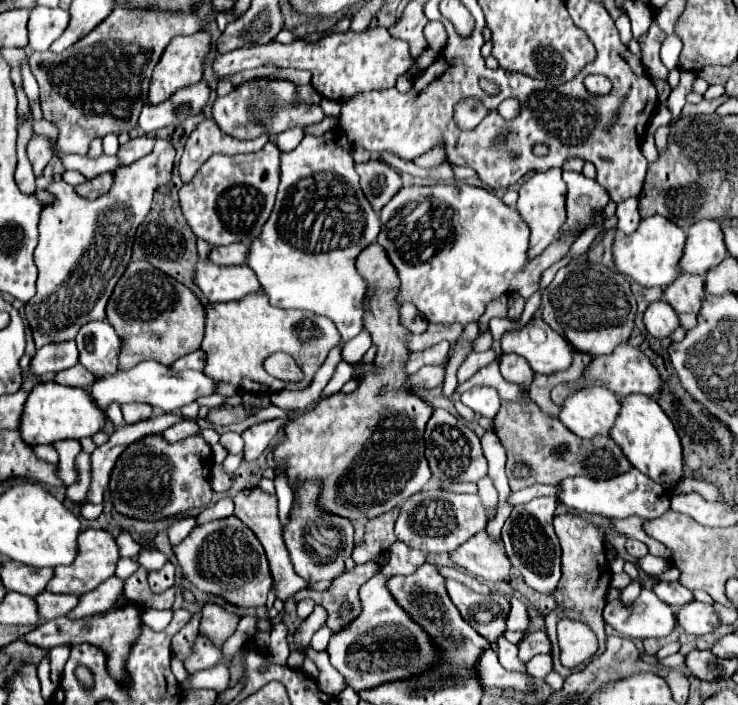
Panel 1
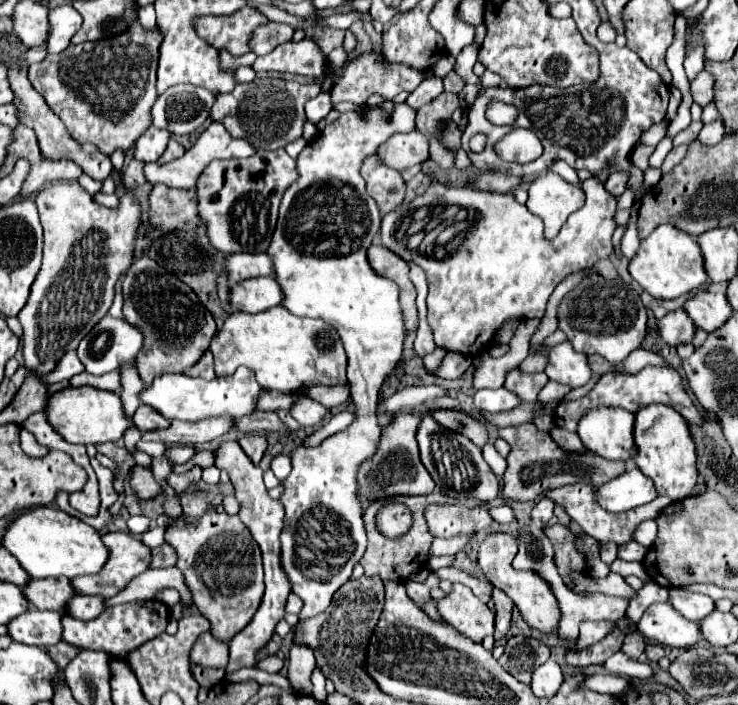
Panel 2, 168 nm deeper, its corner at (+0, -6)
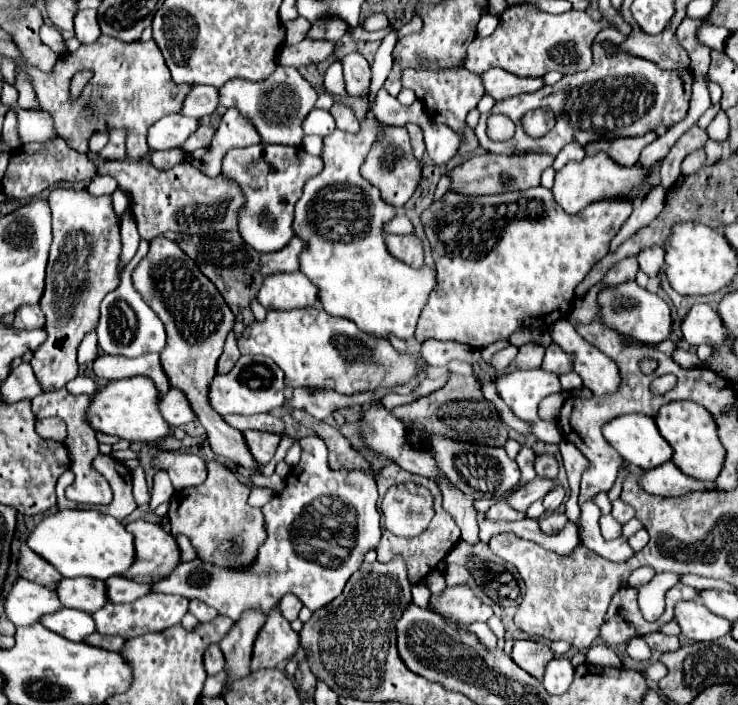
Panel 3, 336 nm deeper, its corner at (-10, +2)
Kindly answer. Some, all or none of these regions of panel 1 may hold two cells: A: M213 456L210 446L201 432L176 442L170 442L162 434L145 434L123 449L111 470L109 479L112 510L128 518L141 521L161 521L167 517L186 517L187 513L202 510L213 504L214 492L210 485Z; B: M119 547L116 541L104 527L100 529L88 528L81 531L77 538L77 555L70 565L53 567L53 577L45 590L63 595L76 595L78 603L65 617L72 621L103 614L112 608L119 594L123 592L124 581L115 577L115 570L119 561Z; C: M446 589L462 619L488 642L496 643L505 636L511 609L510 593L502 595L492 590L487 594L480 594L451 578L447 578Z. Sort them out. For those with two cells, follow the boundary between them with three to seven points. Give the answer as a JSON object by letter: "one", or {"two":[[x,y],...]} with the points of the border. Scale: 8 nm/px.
{"A":"one","B":{"two":[[114,576],[109,576],[100,584],[83,592],[78,597]]},"C":"one"}

